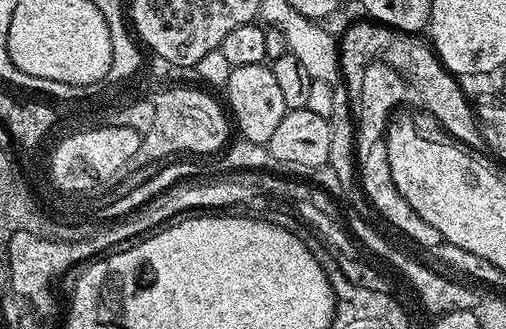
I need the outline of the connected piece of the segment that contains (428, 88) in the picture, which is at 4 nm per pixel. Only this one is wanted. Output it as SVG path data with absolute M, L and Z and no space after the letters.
M375 20L356 22L344 35L338 38L338 53L340 55L340 73L342 84L348 90L349 99L356 100L362 91L362 76L364 70L372 62L383 60L396 69L412 87L412 93L436 117L436 122L445 130L451 141L473 151L485 149L483 132L476 117L473 103L468 103L464 90L459 86L457 75L449 72L440 63L440 57L423 37L412 32L394 30Z

